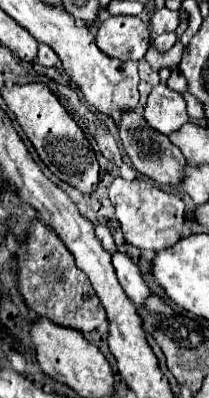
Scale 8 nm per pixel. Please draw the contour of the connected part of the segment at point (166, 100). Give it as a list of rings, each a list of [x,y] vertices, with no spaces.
[[[165,80],[151,90],[147,104],[143,108],[143,116],[153,130],[165,136],[179,130],[189,120],[183,96],[179,92],[169,90],[165,86]]]

